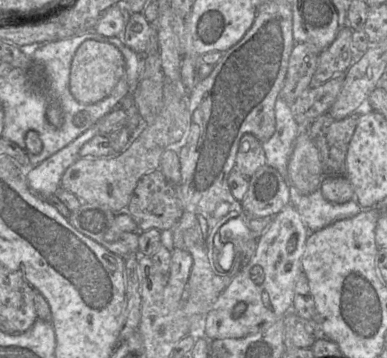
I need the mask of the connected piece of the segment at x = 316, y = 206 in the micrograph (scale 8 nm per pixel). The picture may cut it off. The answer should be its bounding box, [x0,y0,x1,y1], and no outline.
[290,185,362,232]

